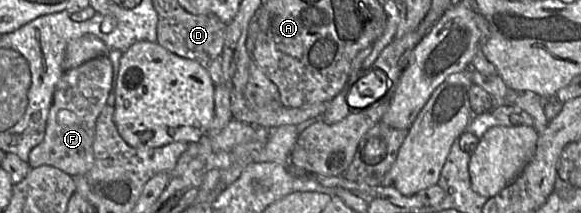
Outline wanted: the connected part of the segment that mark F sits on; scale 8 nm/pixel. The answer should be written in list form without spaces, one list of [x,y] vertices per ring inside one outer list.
[[[107,56],[94,58],[63,72],[53,94],[44,139],[29,153],[27,163],[31,168],[49,165],[74,177],[92,167],[96,120],[106,105],[112,74],[112,63]]]

